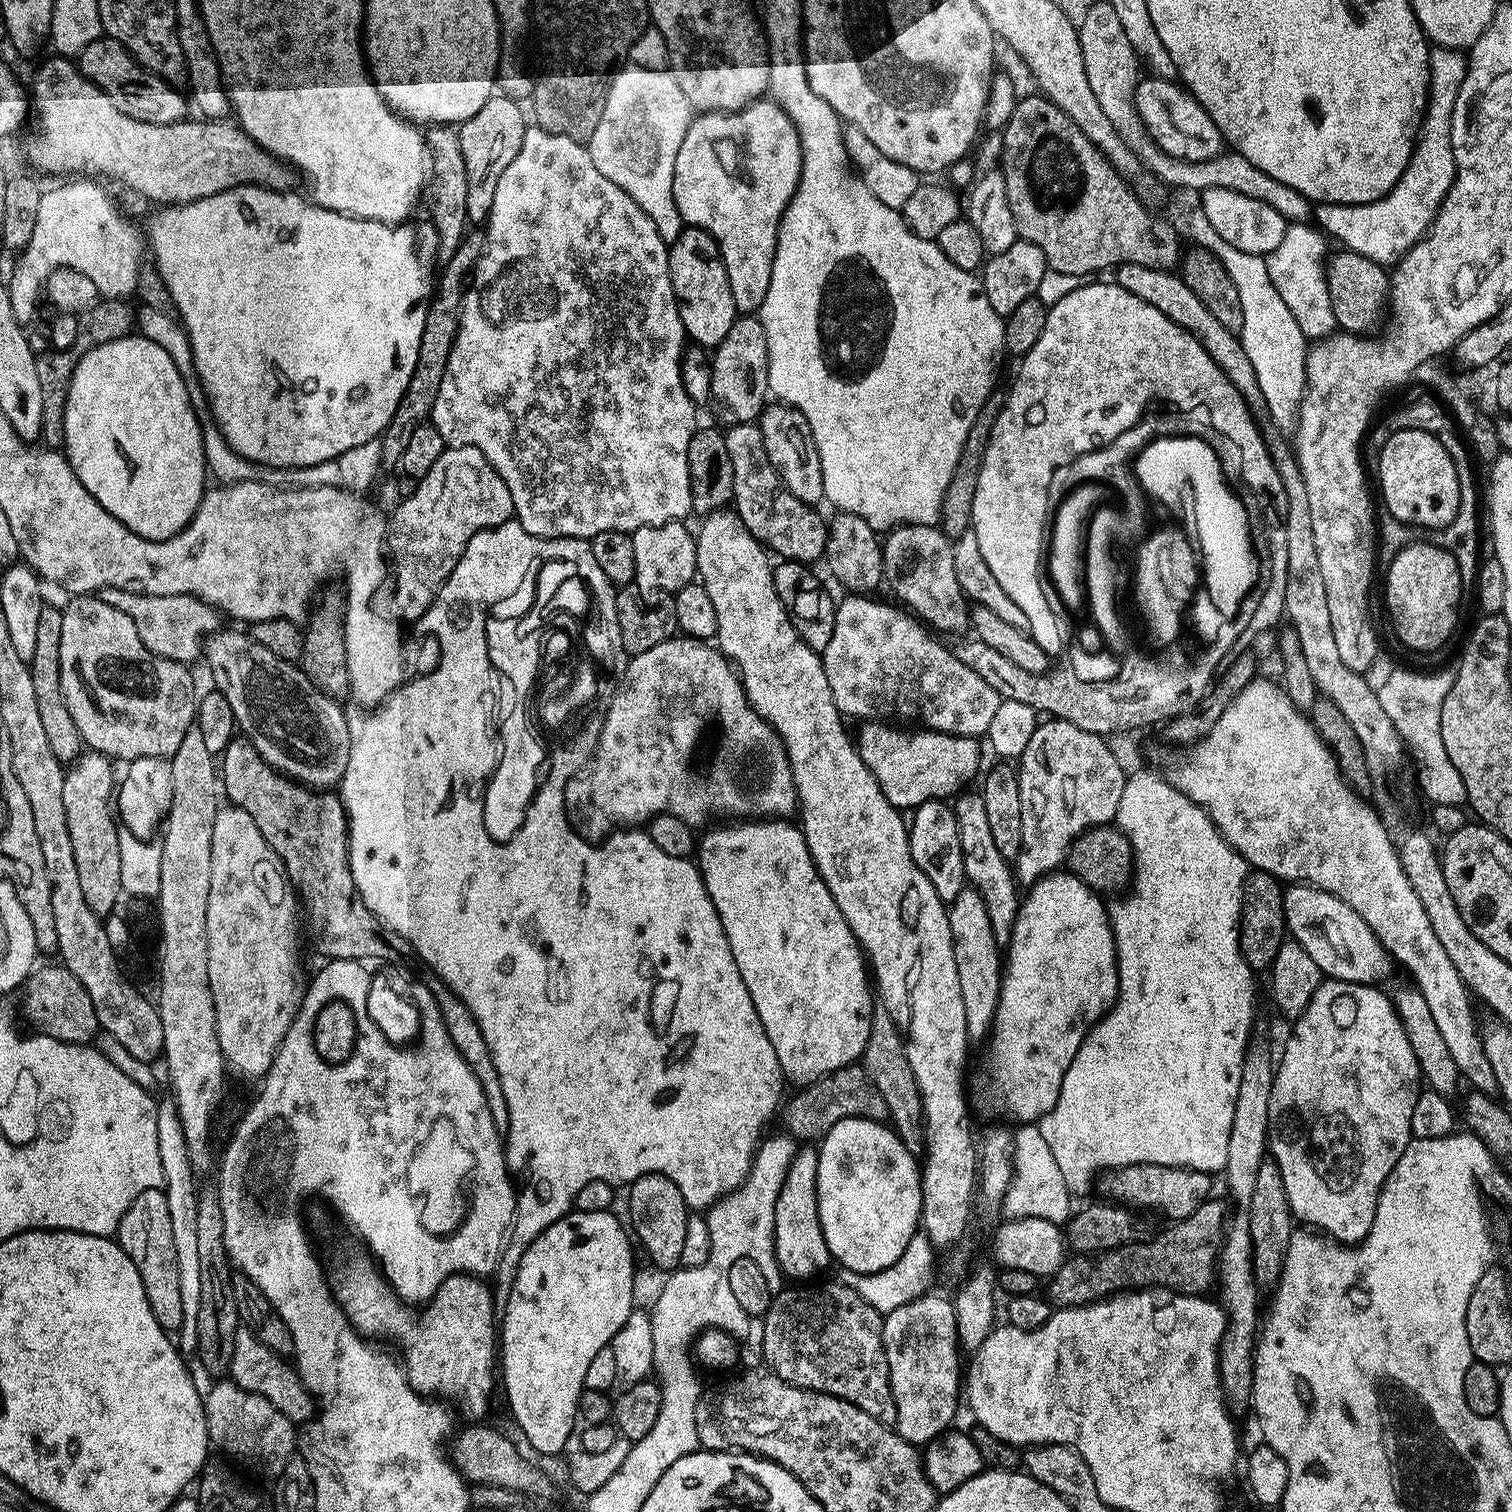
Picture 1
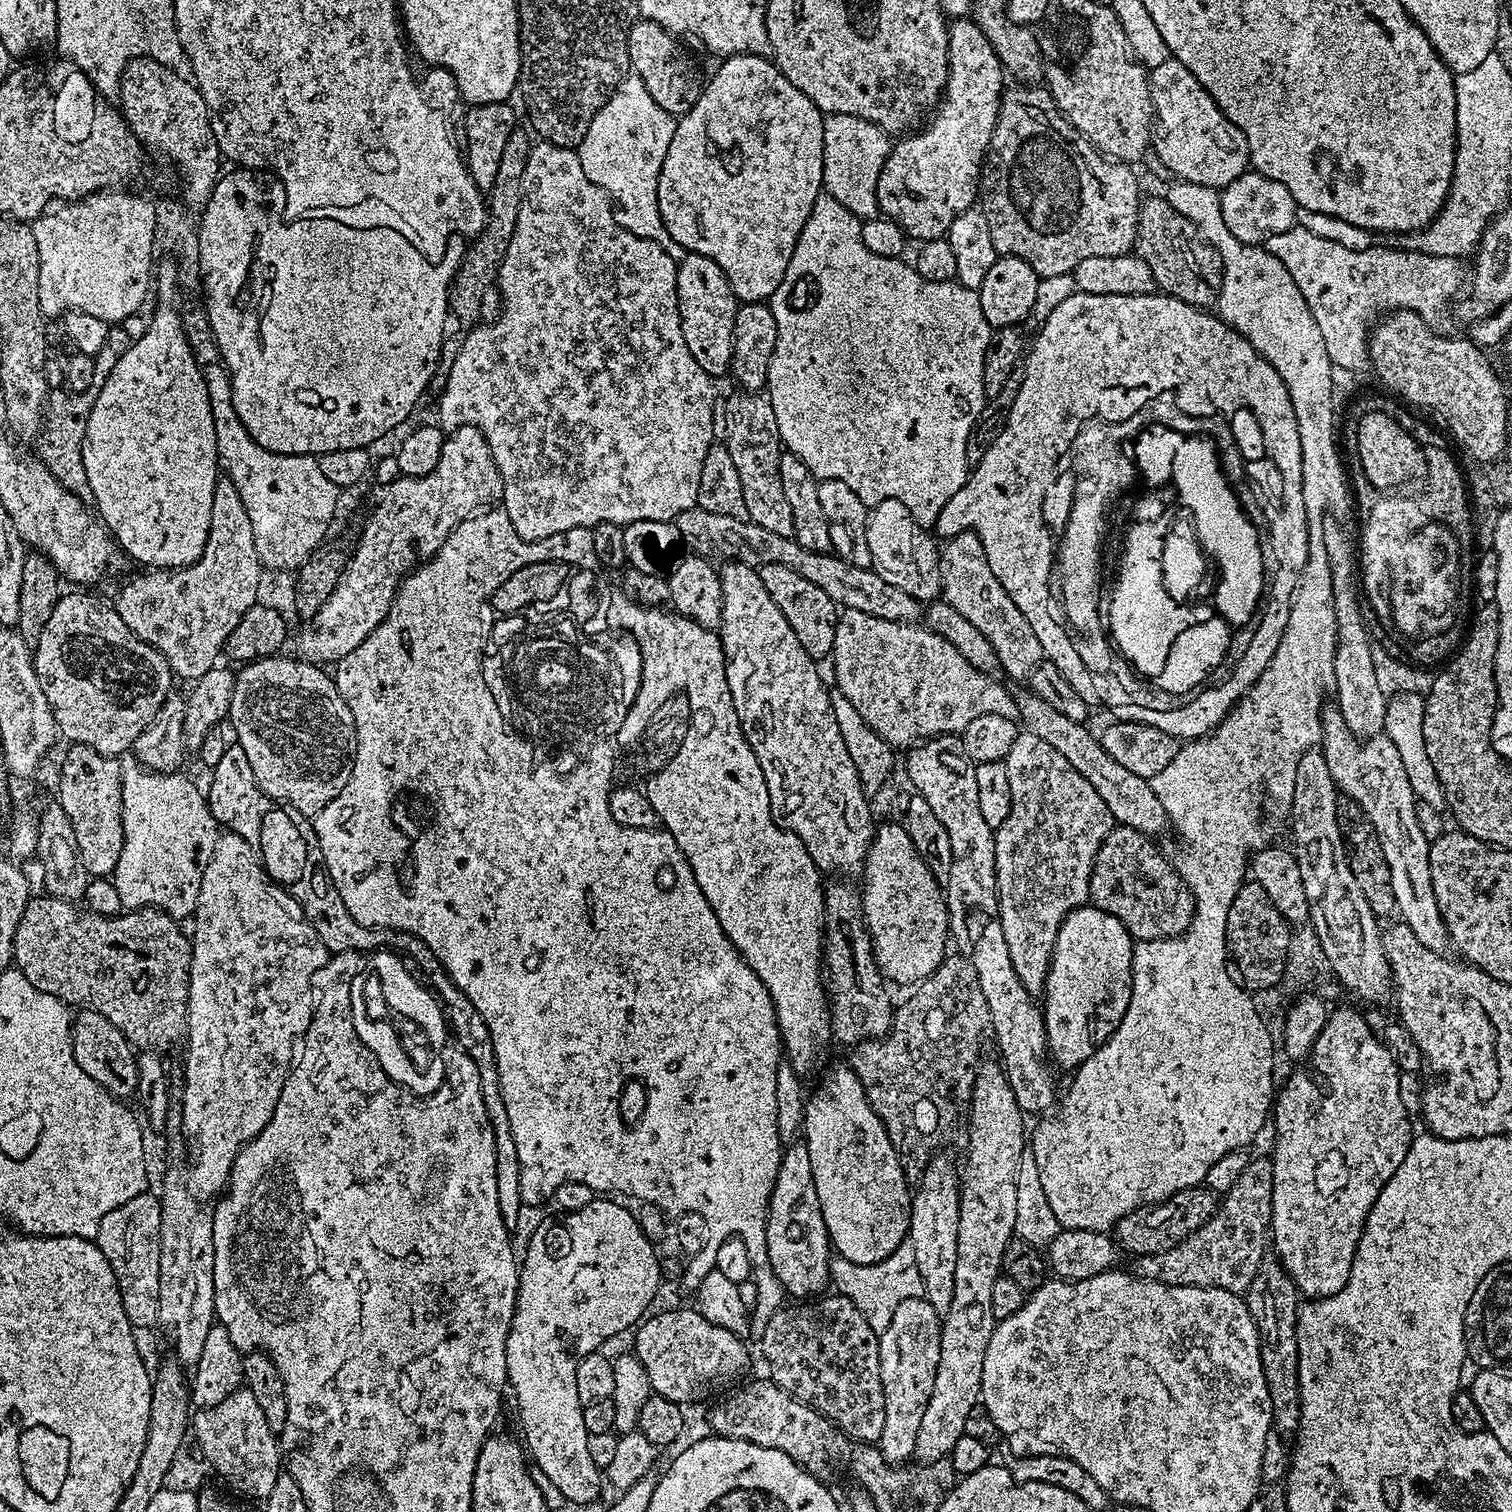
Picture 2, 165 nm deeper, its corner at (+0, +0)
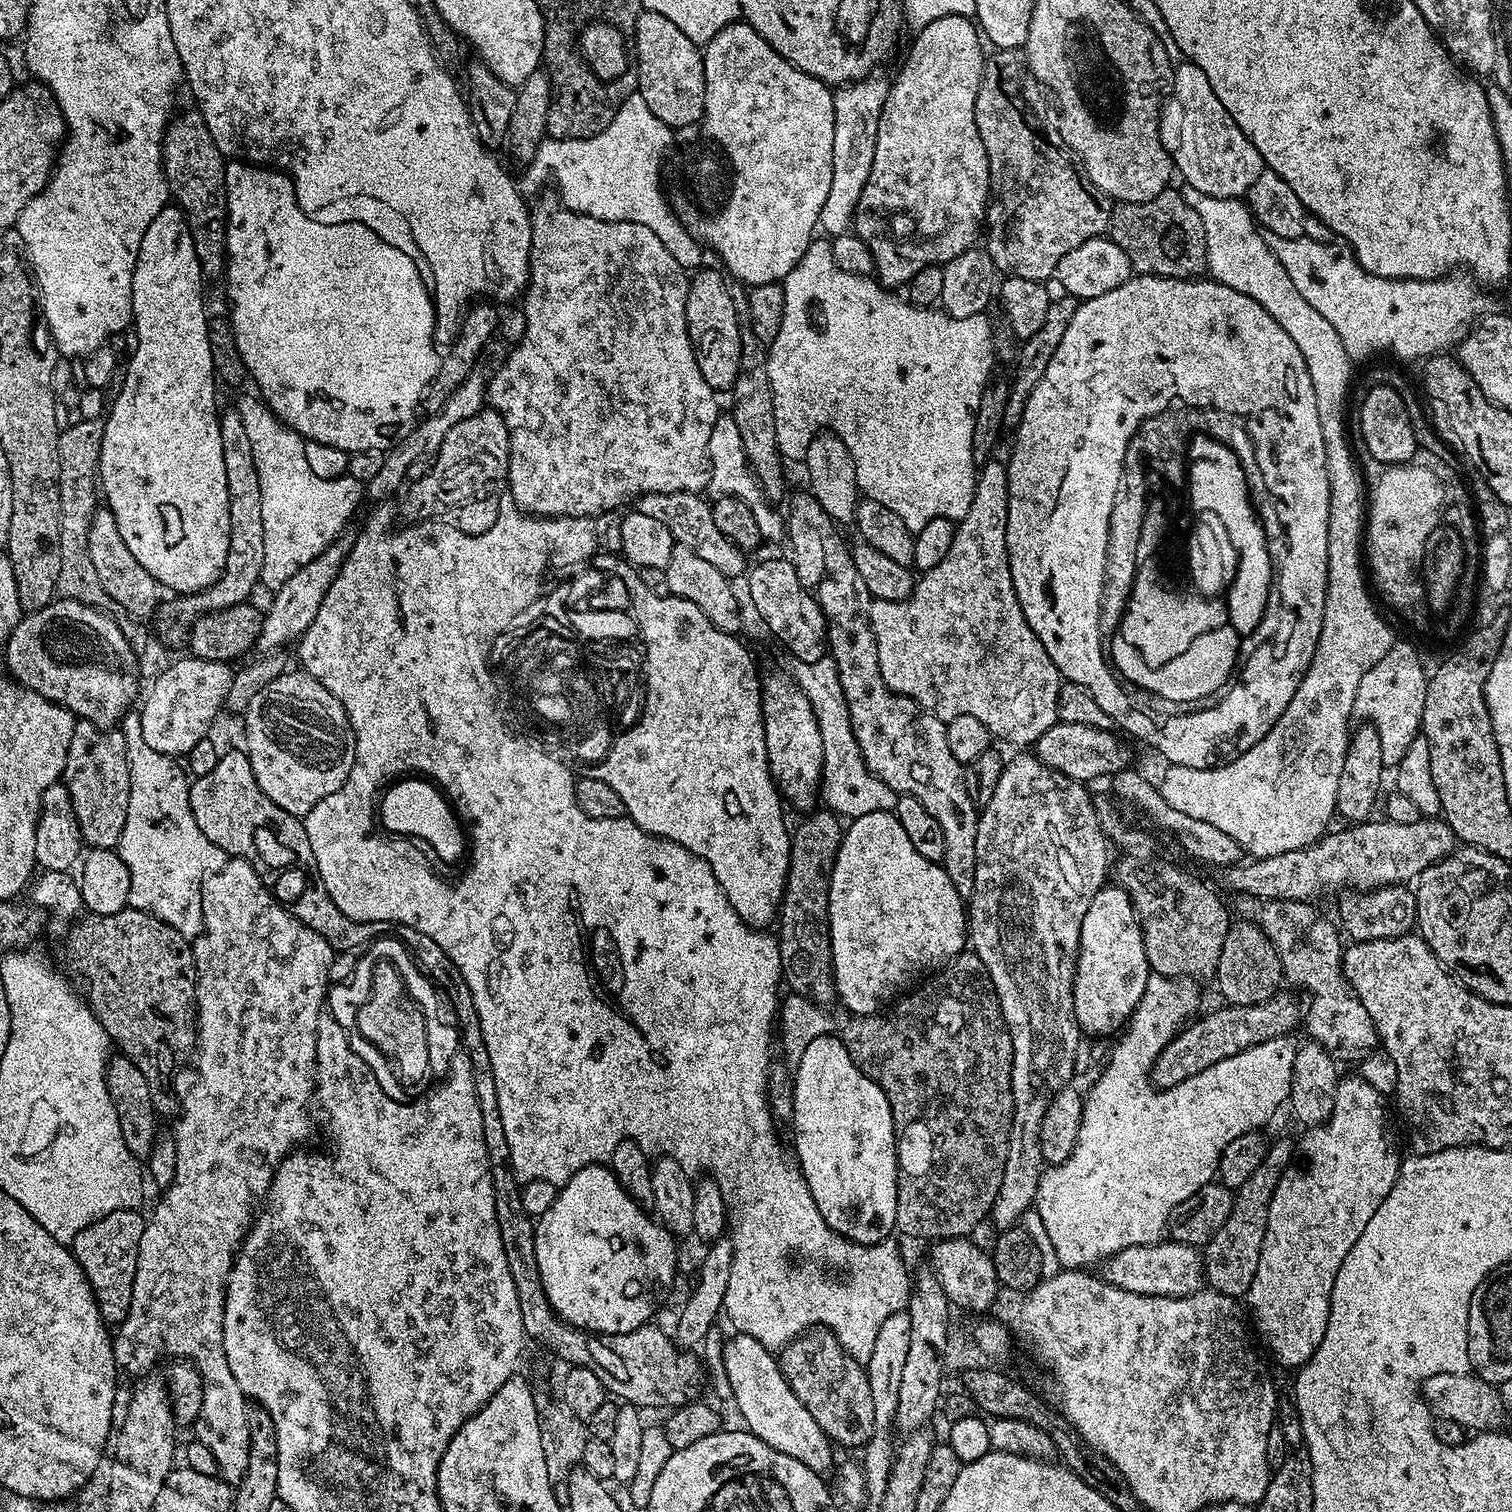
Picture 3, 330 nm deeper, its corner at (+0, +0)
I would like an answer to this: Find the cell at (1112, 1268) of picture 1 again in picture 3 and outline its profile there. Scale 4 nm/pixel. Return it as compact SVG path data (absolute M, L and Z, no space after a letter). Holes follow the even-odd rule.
M1273 1139L1268 1145L1266 1158L1258 1170L1241 1187L1235 1189L1230 1218L1202 1248L1204 1274L1211 1291L1233 1298L1247 1297L1250 1282L1254 1282L1254 1270L1258 1270L1258 1258L1262 1254L1262 1242L1268 1225L1268 1211L1274 1190L1294 1160L1294 1148L1288 1140Z

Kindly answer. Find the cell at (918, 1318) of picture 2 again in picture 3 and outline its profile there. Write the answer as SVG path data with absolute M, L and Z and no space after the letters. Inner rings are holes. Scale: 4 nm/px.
M907 1311L890 1314L874 1338L874 1354L870 1354L866 1371L870 1382L870 1394L874 1398L874 1434L863 1445L864 1481L868 1487L867 1503L878 1506L886 1494L886 1482L890 1478L892 1464L896 1460L897 1445L892 1444L892 1432L896 1428L896 1411L898 1410L898 1390L902 1386L902 1369L906 1367L906 1354L910 1354L910 1318Z

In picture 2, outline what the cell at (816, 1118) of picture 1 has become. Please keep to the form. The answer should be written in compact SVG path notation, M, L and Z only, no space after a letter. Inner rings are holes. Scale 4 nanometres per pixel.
M945 955L944 961L934 970L932 976L921 980L916 992L904 1005L892 1013L892 1029L882 1038L862 1040L851 1049L852 1073L862 1082L862 1090L878 1118L884 1124L886 1134L900 1159L900 1169L905 1180L919 1181L932 1157L937 1155L944 1135L956 1124L960 1116L960 1103L969 1099L976 1070L982 1063L980 1043L984 1032L991 1029L992 1019L986 1006L982 986L978 986L978 974L965 956Z

